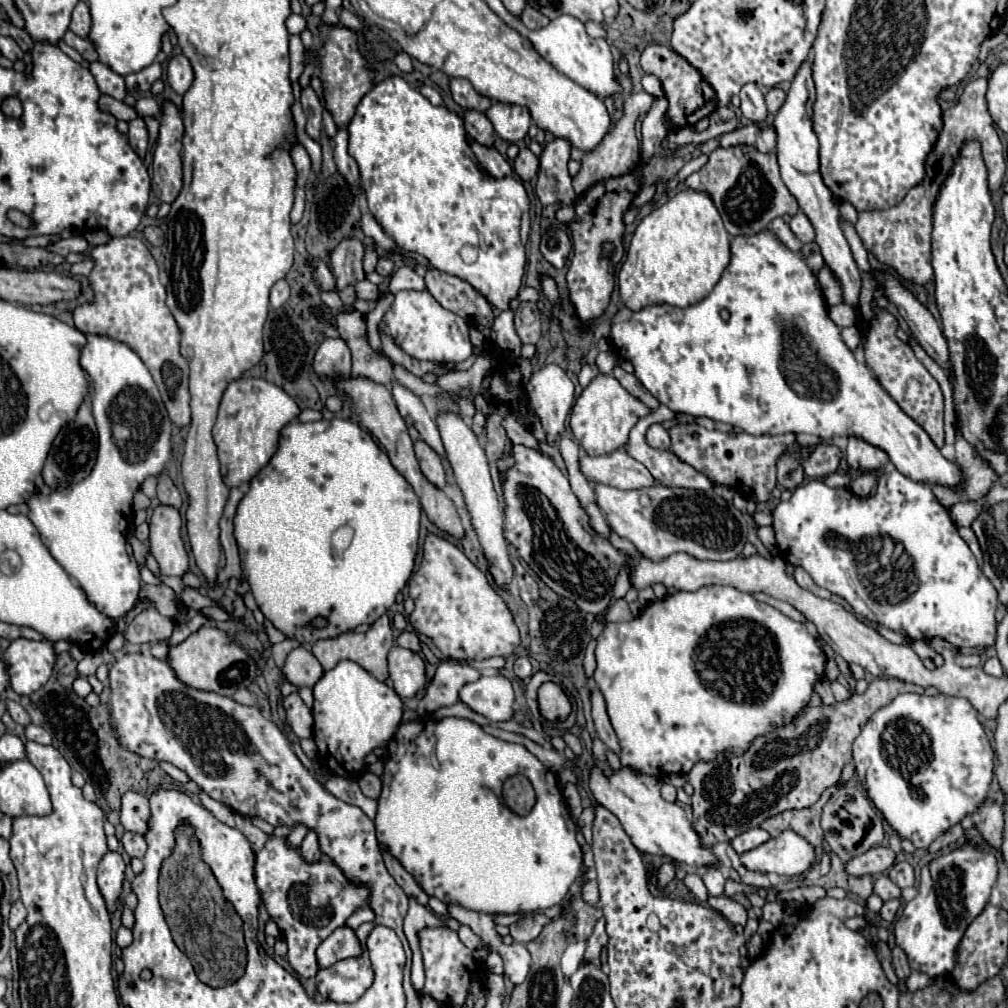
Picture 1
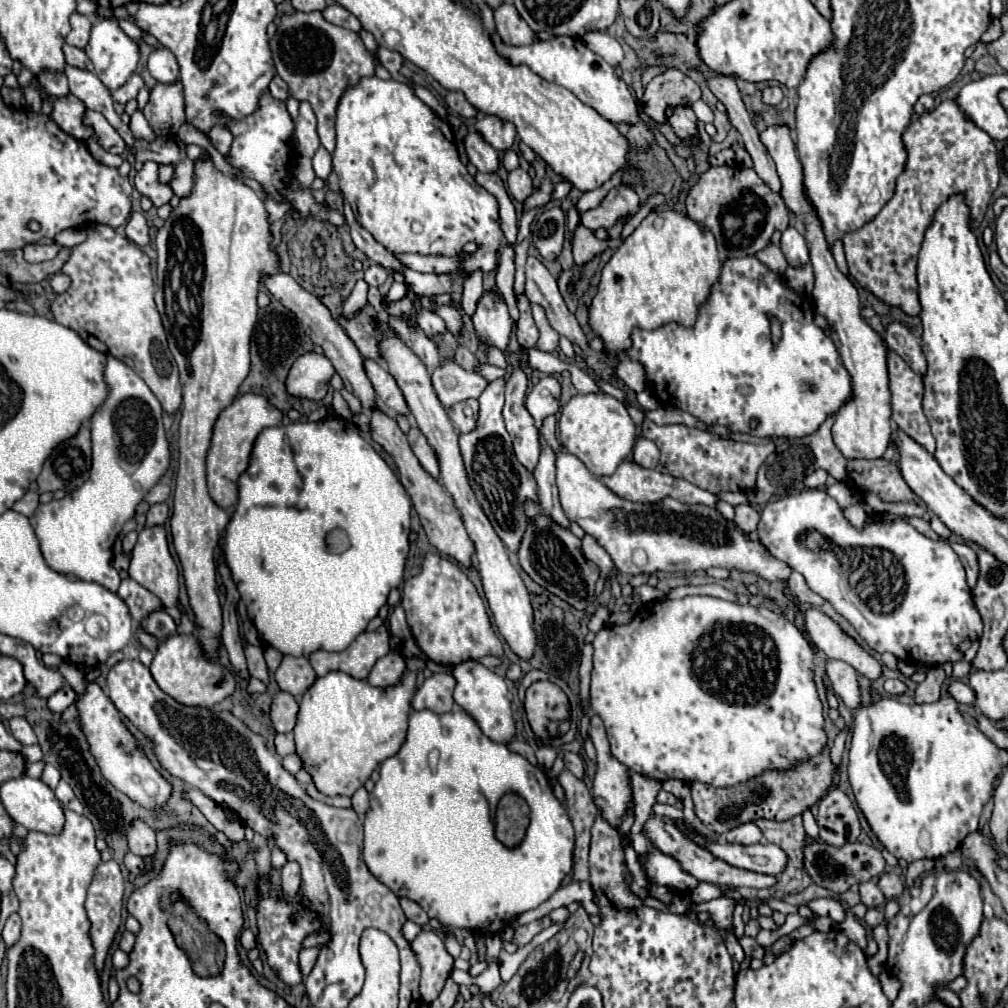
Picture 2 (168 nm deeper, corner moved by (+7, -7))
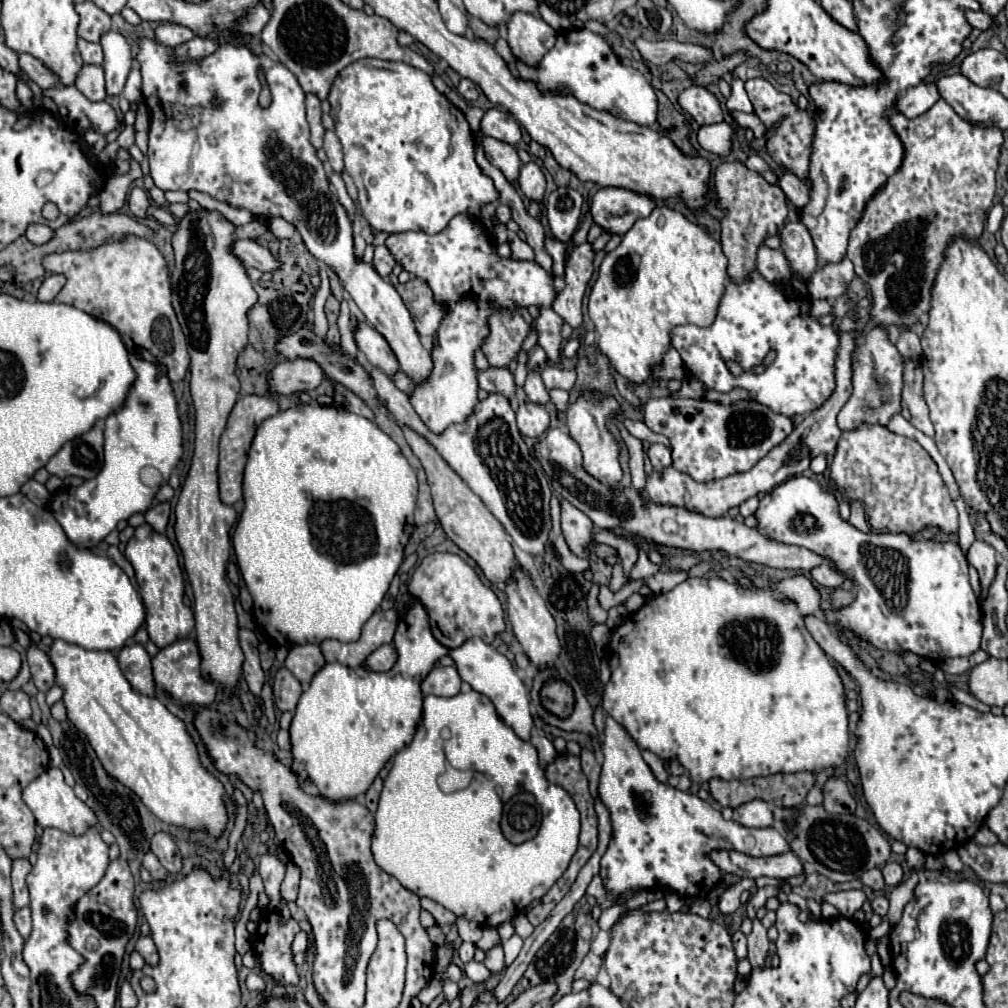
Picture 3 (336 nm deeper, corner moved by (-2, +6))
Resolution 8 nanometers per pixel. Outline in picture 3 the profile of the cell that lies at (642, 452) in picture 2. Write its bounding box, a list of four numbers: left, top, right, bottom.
[647,445,671,471]

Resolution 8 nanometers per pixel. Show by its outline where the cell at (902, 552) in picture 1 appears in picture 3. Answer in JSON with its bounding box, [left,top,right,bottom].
[755,477,981,663]

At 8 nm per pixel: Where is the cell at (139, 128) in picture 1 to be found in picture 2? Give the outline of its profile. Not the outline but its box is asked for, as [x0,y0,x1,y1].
[84,112,126,154]

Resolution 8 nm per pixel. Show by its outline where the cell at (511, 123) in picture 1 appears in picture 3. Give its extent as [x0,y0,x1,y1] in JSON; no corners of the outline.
[481,107,521,145]

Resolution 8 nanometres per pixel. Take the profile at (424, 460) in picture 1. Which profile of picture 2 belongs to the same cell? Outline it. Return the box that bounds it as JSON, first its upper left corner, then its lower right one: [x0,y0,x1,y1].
[408,426,440,480]

